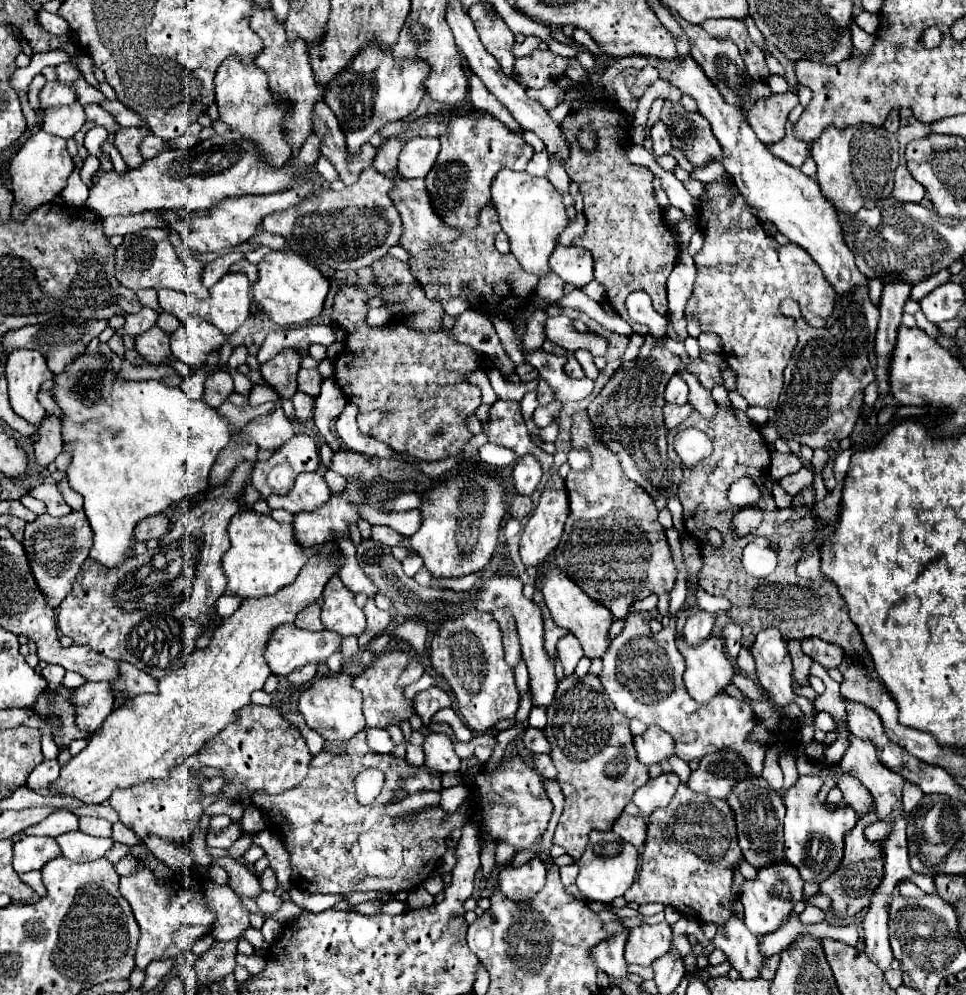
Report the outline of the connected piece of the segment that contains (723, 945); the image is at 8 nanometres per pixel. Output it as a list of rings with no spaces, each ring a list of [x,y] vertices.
[[[732,913],[732,917],[718,927],[714,945],[726,953],[732,967],[740,971],[742,979],[754,979],[760,975],[764,957],[758,953],[758,939],[752,931],[748,931],[738,913]]]

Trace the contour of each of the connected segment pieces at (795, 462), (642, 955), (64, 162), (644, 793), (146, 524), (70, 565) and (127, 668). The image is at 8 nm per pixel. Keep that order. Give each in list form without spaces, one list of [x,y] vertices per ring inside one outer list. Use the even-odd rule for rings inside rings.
[[[772,453],[772,471],[770,471],[772,477],[782,479],[790,473],[796,473],[800,467],[802,467],[802,461],[798,459],[798,455],[794,455],[794,453],[788,453],[788,455]]]
[[[666,921],[658,925],[642,923],[630,931],[624,957],[628,963],[650,965],[654,959],[668,953],[670,939],[672,939],[672,931]]]
[[[38,129],[30,135],[30,139],[20,147],[20,151],[12,157],[10,163],[10,187],[14,193],[14,211],[32,211],[32,207],[40,207],[52,201],[66,185],[66,179],[74,171],[74,161],[66,149],[66,139],[46,133]]]
[[[662,773],[656,779],[650,779],[644,787],[640,787],[634,795],[634,803],[640,807],[642,815],[648,817],[654,809],[666,807],[678,787],[680,779],[674,773]]]
[[[158,513],[158,515],[152,515],[148,519],[142,519],[136,529],[134,529],[134,537],[136,541],[148,541],[148,539],[158,539],[162,537],[166,531],[168,531],[168,517],[164,513]]]
[[[72,511],[70,515],[64,517],[52,517],[48,513],[38,515],[34,523],[26,525],[22,545],[26,549],[32,573],[42,591],[46,593],[48,605],[56,609],[72,589],[76,573],[80,571],[80,565],[88,559],[88,551],[92,547],[92,529],[86,519],[86,513]]]
[[[124,661],[124,663],[120,663],[120,679],[116,679],[116,683],[112,683],[112,689],[128,693],[128,697],[136,697],[140,693],[156,691],[156,679],[150,677],[148,673],[140,671],[138,667],[134,667],[132,663]]]

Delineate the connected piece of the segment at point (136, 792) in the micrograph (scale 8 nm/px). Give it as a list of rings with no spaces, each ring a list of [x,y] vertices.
[[[176,767],[170,771],[170,777],[162,783],[144,783],[136,785],[132,789],[120,789],[114,791],[108,799],[110,807],[116,809],[120,815],[120,821],[130,827],[140,839],[144,839],[146,833],[156,833],[158,837],[174,843],[190,843],[192,841],[192,829],[202,817],[202,793],[200,783],[206,779],[206,775],[188,769],[188,767]]]

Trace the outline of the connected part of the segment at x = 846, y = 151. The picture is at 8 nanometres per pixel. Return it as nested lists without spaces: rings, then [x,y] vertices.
[[[856,125],[844,131],[828,127],[816,143],[812,143],[812,157],[818,165],[818,185],[822,195],[836,207],[836,211],[854,215],[862,207],[876,207],[892,195],[894,169],[898,167],[896,135],[884,127]]]

